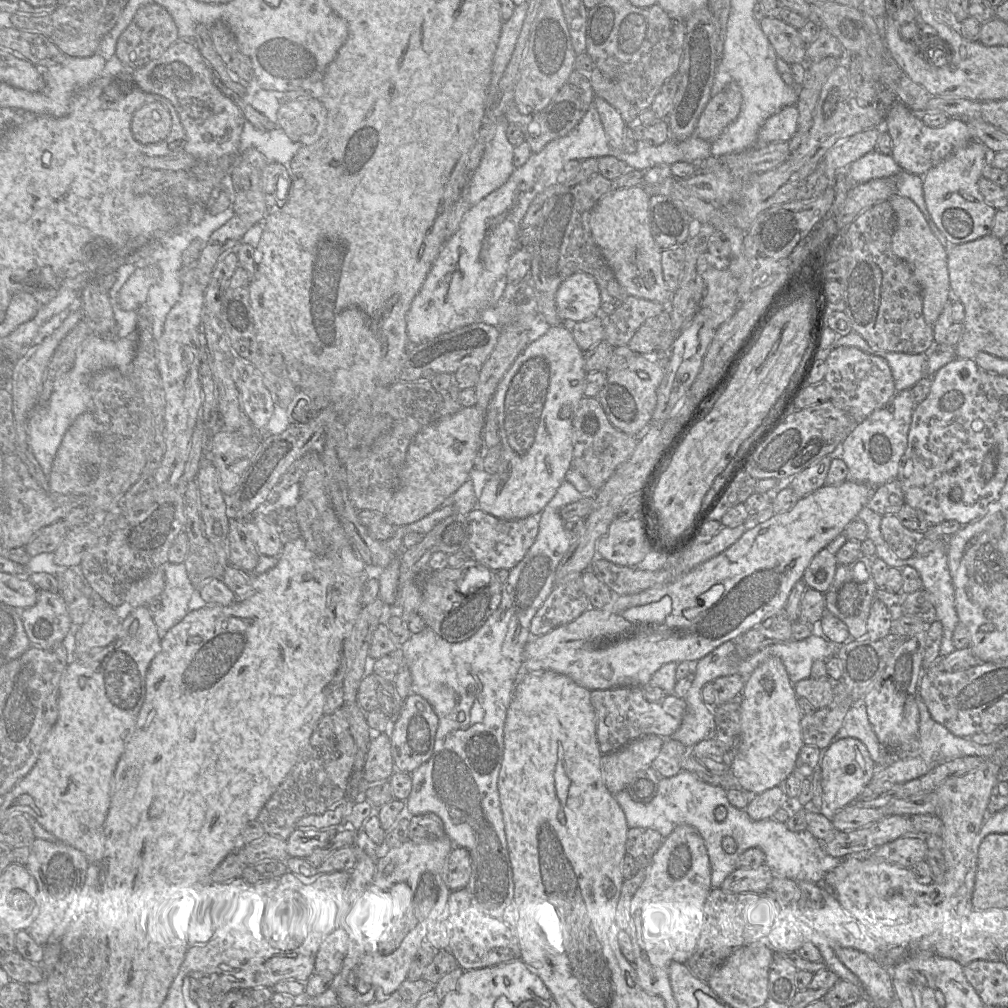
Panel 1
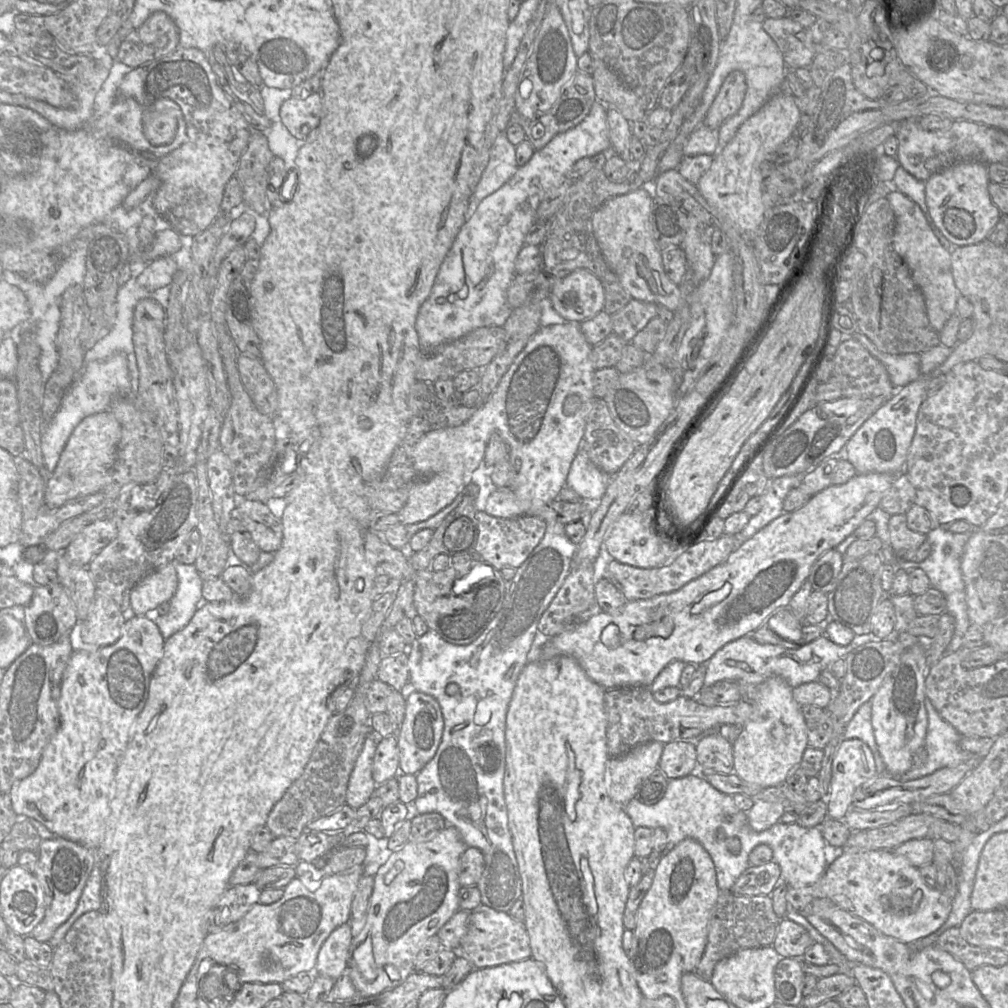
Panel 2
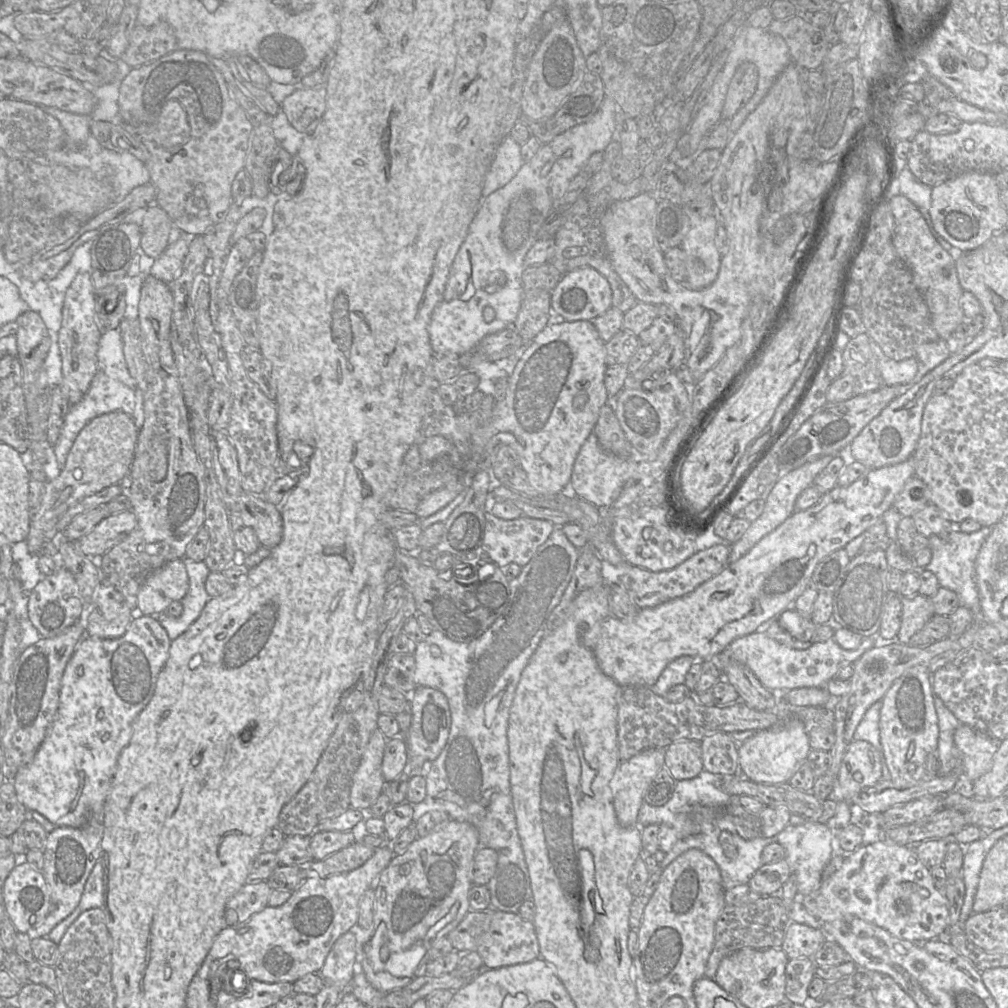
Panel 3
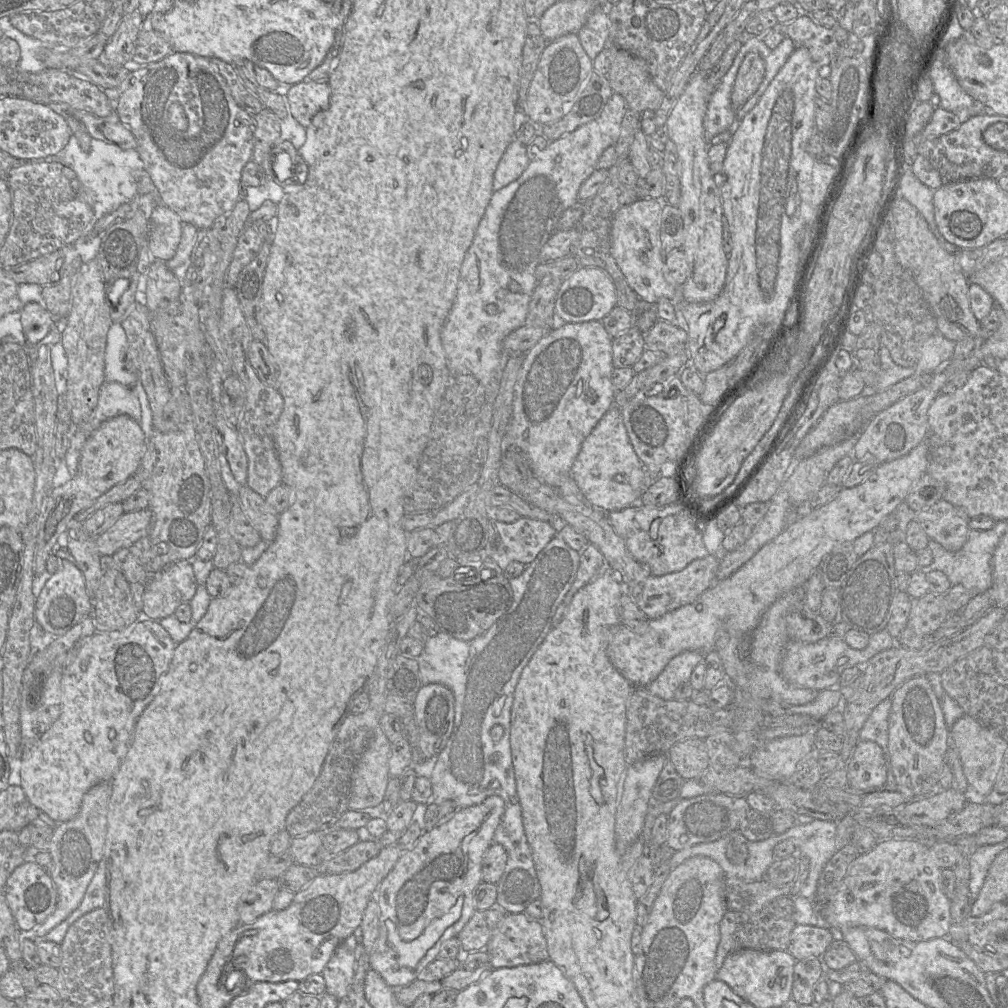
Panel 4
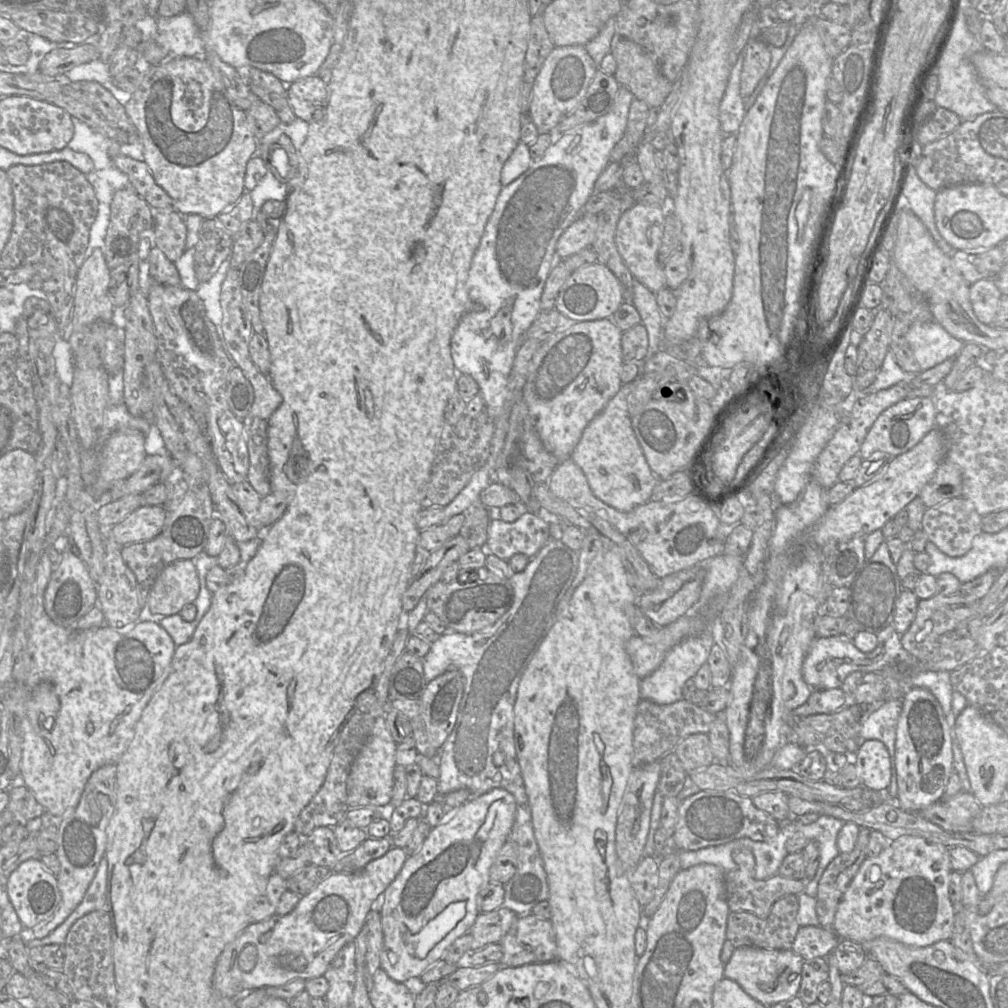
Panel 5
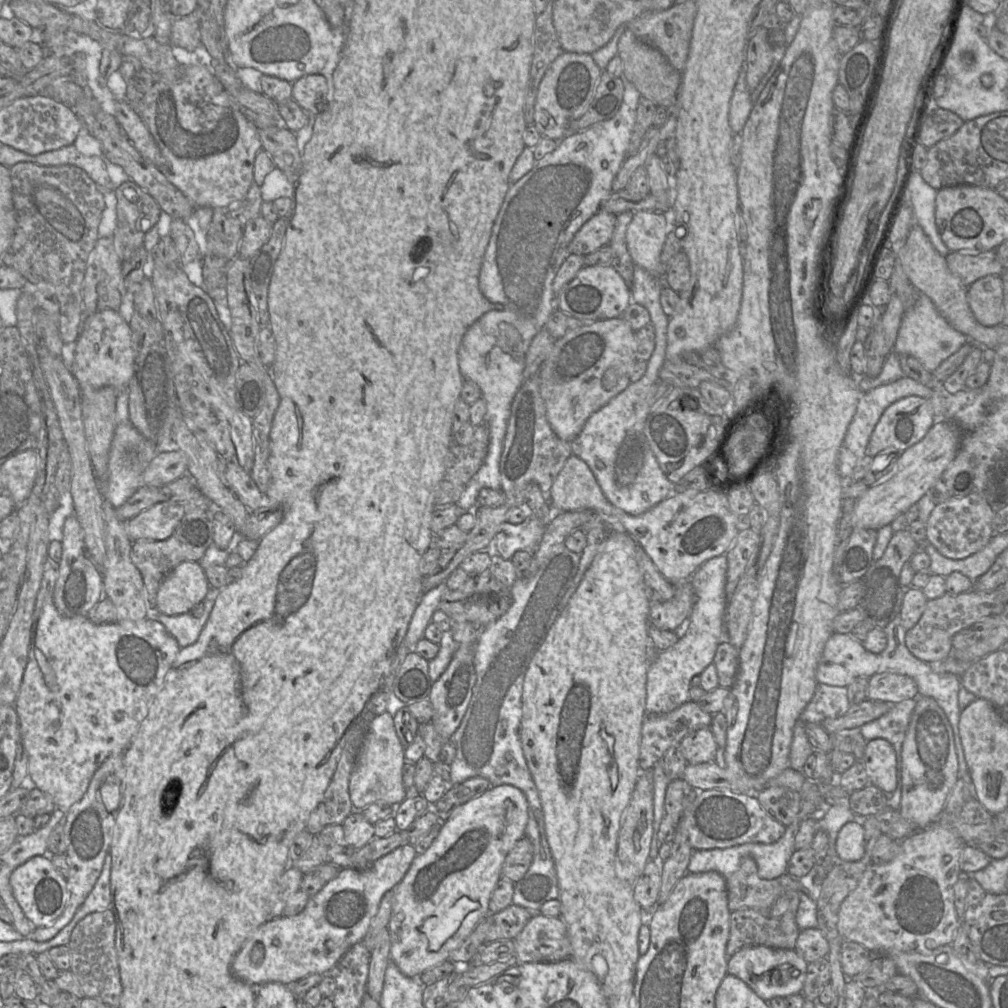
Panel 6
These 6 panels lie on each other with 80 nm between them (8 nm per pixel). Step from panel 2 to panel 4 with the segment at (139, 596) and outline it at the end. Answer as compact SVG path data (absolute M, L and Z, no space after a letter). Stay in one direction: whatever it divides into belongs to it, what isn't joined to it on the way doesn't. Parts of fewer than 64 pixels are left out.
M179 560L162 569L148 583L142 597L142 611L159 621L173 615L181 604L189 603L196 590L192 565L188 560Z

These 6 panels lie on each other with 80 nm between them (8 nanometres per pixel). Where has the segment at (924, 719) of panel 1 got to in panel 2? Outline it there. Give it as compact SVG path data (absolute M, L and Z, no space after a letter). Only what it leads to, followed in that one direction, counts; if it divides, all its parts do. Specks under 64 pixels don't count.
M926 698L924 703L928 716L925 737L927 760L896 778L900 781L915 780L941 768L956 767L962 763L972 763L976 767L981 758L961 747L962 735L939 715L929 699Z

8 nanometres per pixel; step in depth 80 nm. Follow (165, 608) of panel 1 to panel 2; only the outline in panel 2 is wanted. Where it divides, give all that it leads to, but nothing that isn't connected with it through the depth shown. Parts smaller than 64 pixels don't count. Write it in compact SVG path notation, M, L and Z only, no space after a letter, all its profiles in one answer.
M172 561L176 570L178 586L169 601L170 609L166 615L155 619L163 638L166 640L182 630L197 611L197 604L203 599L203 580L194 564L183 564Z

